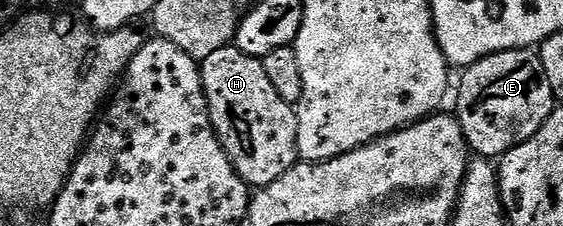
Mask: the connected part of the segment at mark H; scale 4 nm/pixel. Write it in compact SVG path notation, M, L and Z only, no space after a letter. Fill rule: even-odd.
M234 47L213 51L201 62L203 74L203 94L207 96L207 109L211 112L211 125L215 134L231 160L231 166L239 173L239 178L248 186L262 187L273 183L281 175L288 173L300 160L297 147L297 119L299 114L296 106L285 103L281 95L277 95L273 83L269 83L269 75L265 75L265 67L258 57L245 55Z

